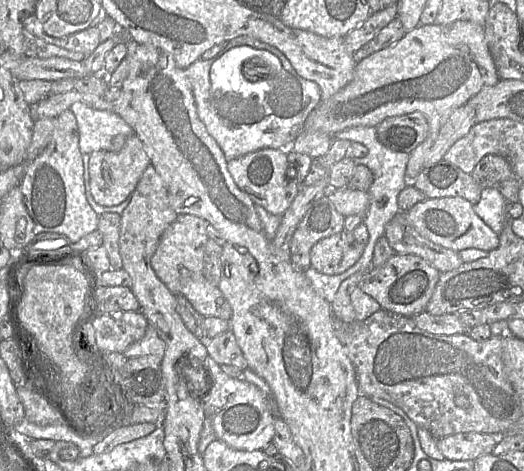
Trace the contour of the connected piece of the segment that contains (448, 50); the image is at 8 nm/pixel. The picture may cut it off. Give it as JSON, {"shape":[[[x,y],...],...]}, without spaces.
{"shape":[[[457,21],[450,25],[438,25],[436,23],[429,25],[419,25],[413,30],[406,32],[404,36],[398,40],[393,45],[382,49],[378,52],[371,54],[370,56],[361,60],[355,67],[354,76],[352,81],[347,84],[344,88],[339,90],[333,96],[331,96],[328,100],[322,101],[307,117],[303,124],[303,128],[307,132],[321,132],[327,134],[328,136],[335,136],[337,133],[354,127],[377,127],[383,120],[388,117],[400,116],[408,113],[419,112],[422,113],[429,125],[429,134],[425,141],[423,141],[420,145],[418,145],[410,154],[409,160],[406,166],[406,182],[408,185],[413,185],[413,181],[421,172],[422,169],[425,168],[425,160],[427,155],[429,154],[433,144],[435,143],[439,131],[443,124],[447,121],[450,115],[457,108],[465,105],[472,97],[477,95],[483,88],[485,87],[493,87],[500,81],[499,75],[496,70],[495,63],[493,61],[492,55],[489,51],[488,44],[486,41],[486,35],[484,26],[470,22],[470,21]]]}

